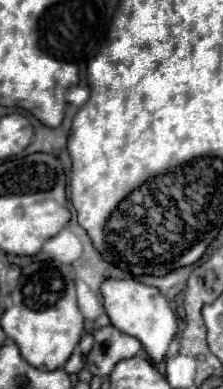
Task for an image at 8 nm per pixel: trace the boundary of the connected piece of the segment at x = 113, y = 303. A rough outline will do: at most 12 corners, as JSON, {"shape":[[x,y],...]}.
{"shape":[[133,278],[101,284],[111,326],[155,364],[177,318],[157,288]]}

